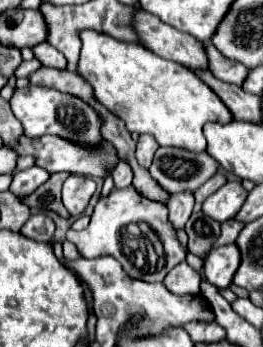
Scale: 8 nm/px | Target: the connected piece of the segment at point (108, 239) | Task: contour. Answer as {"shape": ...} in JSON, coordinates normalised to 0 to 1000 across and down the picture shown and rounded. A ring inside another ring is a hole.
{"shape":[[[506,536],[430,542],[407,565],[376,571],[338,651],[316,669],[262,663],[255,692],[293,709],[316,744],[430,738],[490,795],[544,813],[620,813],[635,784],[703,749],[703,720],[635,634],[635,594],[582,588],[582,576],[544,571]]]}

